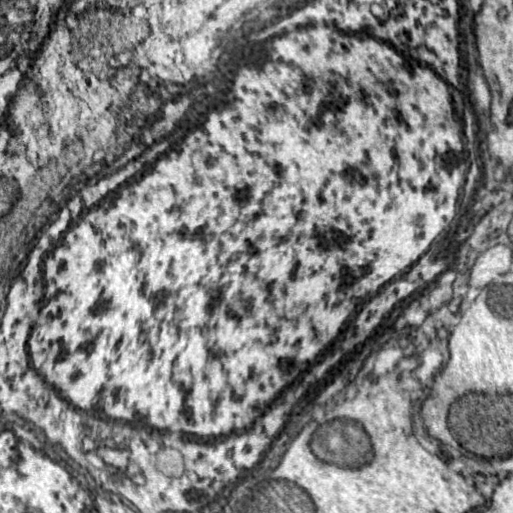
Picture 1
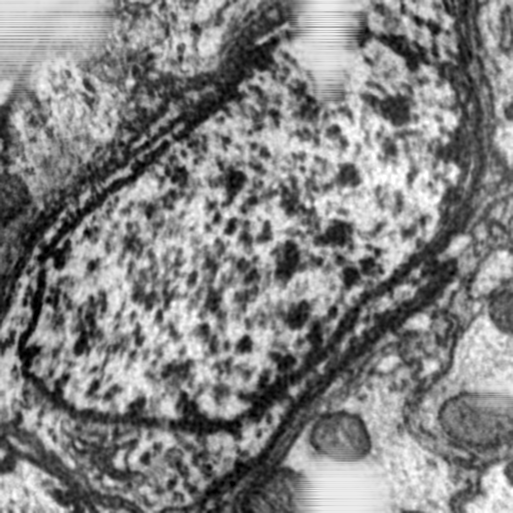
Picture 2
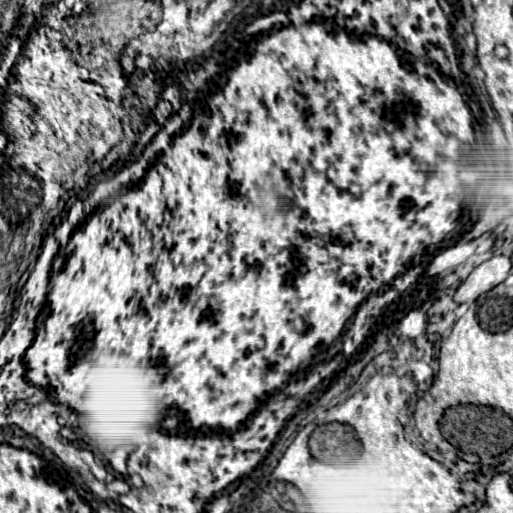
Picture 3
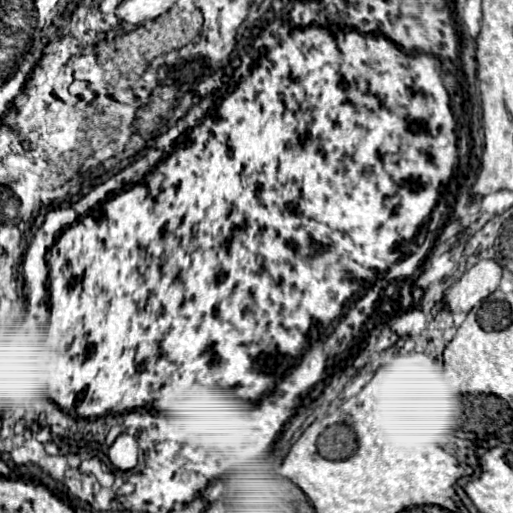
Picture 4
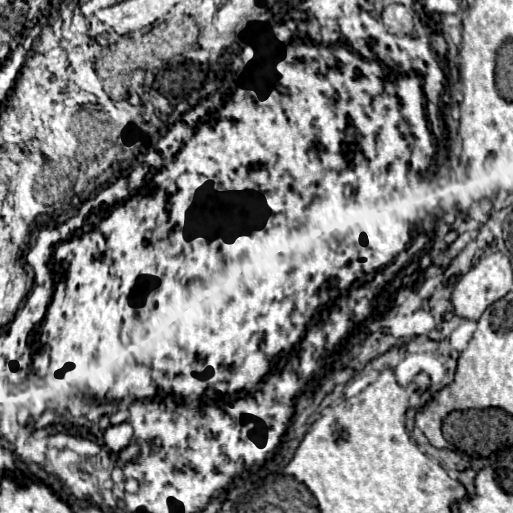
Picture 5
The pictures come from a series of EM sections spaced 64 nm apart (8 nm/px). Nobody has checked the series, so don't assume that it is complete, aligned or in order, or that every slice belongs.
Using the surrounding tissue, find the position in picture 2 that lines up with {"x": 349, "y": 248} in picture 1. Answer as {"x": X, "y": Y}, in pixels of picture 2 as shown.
{"x": 347, "y": 245}

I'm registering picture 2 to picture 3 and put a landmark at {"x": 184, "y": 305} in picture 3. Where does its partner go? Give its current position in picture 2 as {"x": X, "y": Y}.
{"x": 185, "y": 296}

